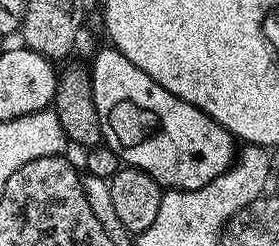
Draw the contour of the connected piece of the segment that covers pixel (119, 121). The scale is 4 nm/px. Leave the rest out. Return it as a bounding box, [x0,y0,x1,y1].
[91,46,235,192]

